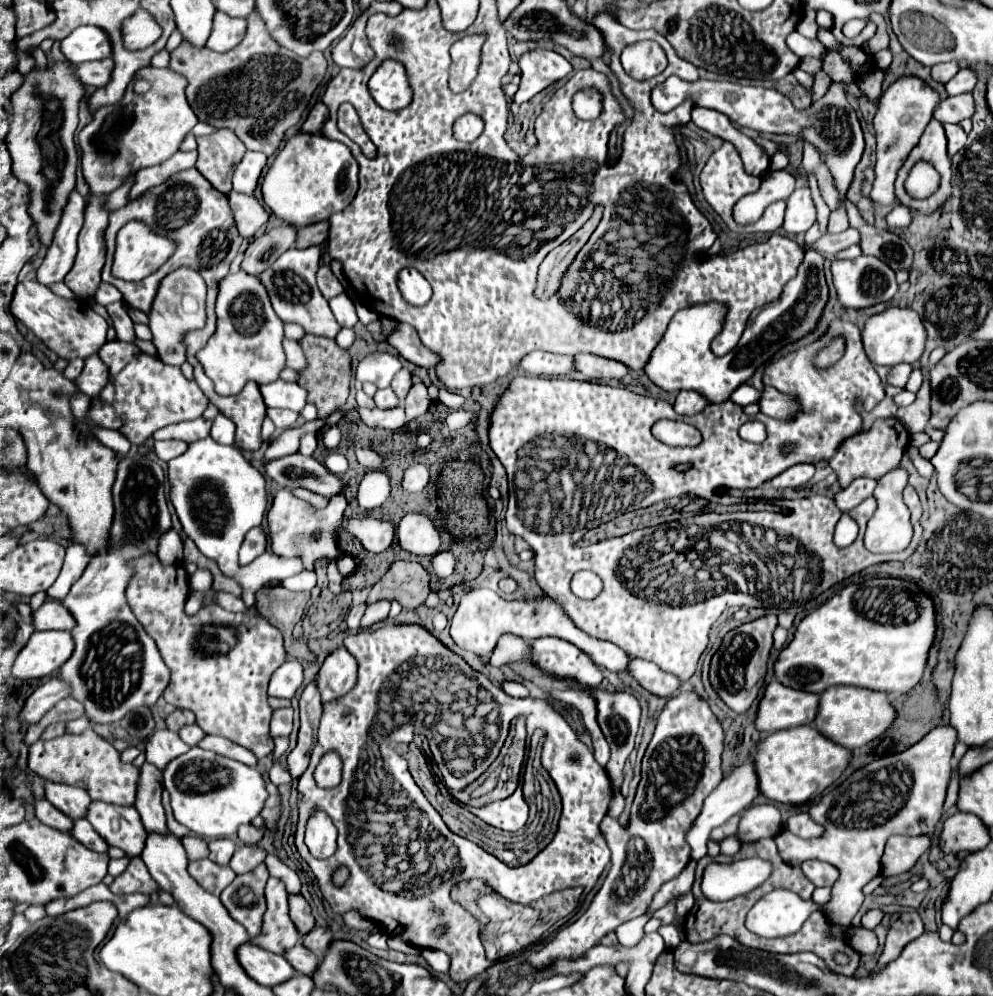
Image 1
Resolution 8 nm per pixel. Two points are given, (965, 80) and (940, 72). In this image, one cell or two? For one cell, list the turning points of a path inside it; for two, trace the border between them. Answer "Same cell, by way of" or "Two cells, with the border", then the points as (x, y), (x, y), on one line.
Two cells, with the border (945, 84), (949, 83), (950, 79), (953, 79), (961, 71), (963, 65)

